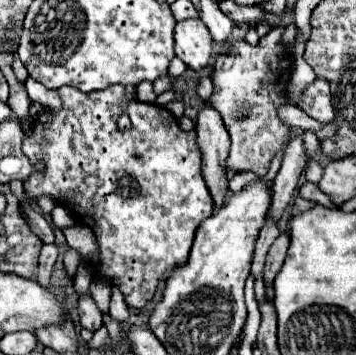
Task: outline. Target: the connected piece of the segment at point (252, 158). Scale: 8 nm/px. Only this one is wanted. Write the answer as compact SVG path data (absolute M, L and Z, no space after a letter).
M285 23L273 27L265 37L261 37L259 45L255 47L247 41L237 41L229 51L219 53L215 61L211 73L215 91L203 105L219 111L231 135L231 151L227 159L229 171L253 171L255 175L265 177L271 159L283 147L287 133L291 133L291 127L277 115L277 109L281 105L291 105L289 85L293 63L283 47L285 27Z

